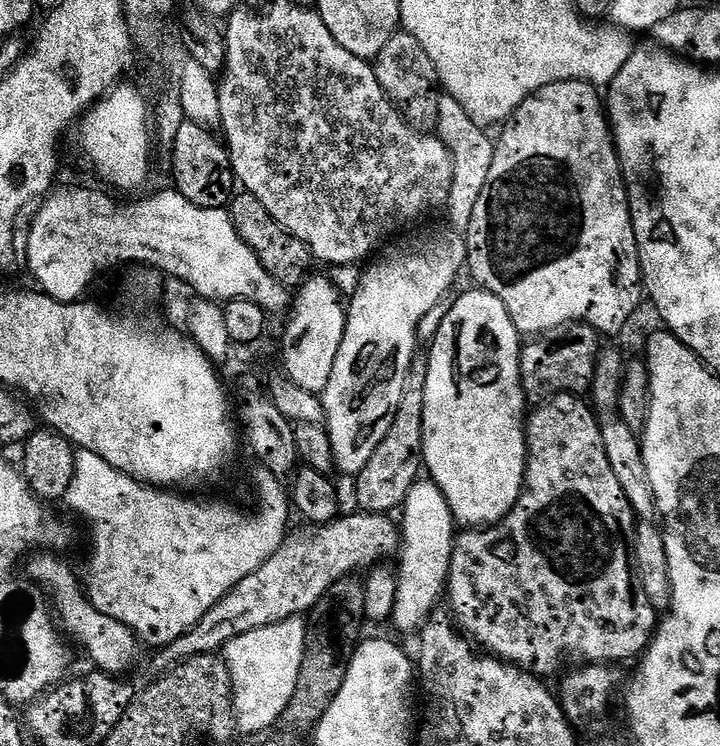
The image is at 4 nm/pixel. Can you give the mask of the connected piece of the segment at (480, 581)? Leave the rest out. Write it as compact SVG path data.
M561 394L541 403L537 408L540 409L533 416L531 413L526 420L528 465L524 467L524 491L520 493L520 501L508 511L499 524L480 526L475 530L464 530L457 535L456 547L452 549L452 569L448 575L447 603L452 603L457 618L464 623L463 631L481 649L487 650L493 657L523 668L534 676L549 678L548 676L554 675L560 668L560 656L565 656L568 660L588 660L584 662L592 666L608 666L611 665L611 660L634 659L635 661L652 643L653 635L658 627L658 609L648 601L640 567L636 561L638 517L632 509L632 503L626 498L622 482L618 482L610 466L610 458L602 442L600 421L590 404L590 409L588 409L587 402L579 395Z

